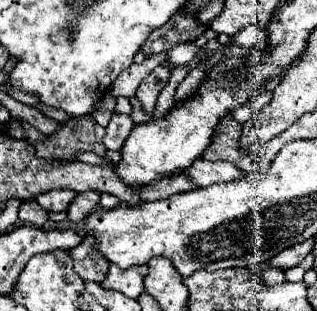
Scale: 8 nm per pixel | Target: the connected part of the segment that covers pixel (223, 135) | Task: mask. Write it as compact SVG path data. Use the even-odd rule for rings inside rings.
M225 115L219 119L213 139L209 147L203 153L203 161L231 161L237 167L243 167L243 171L259 171L265 169L267 163L257 161L257 153L247 153L239 147L243 123L235 121L231 115Z

